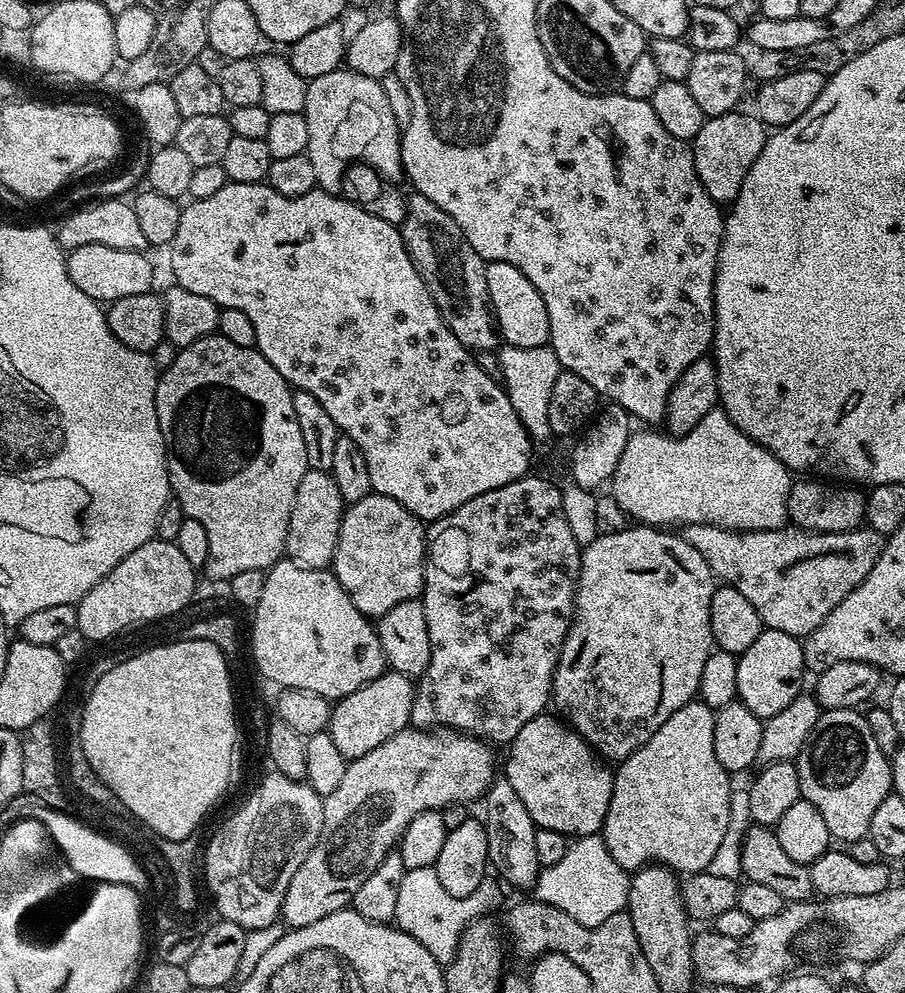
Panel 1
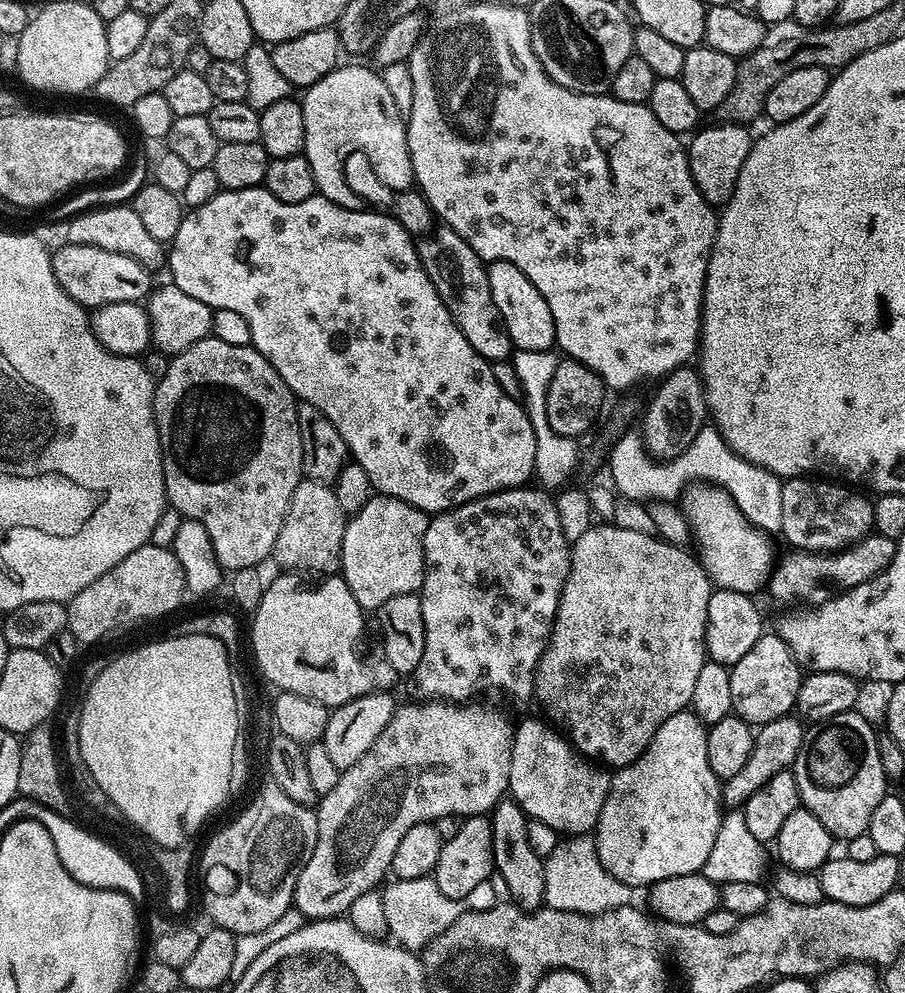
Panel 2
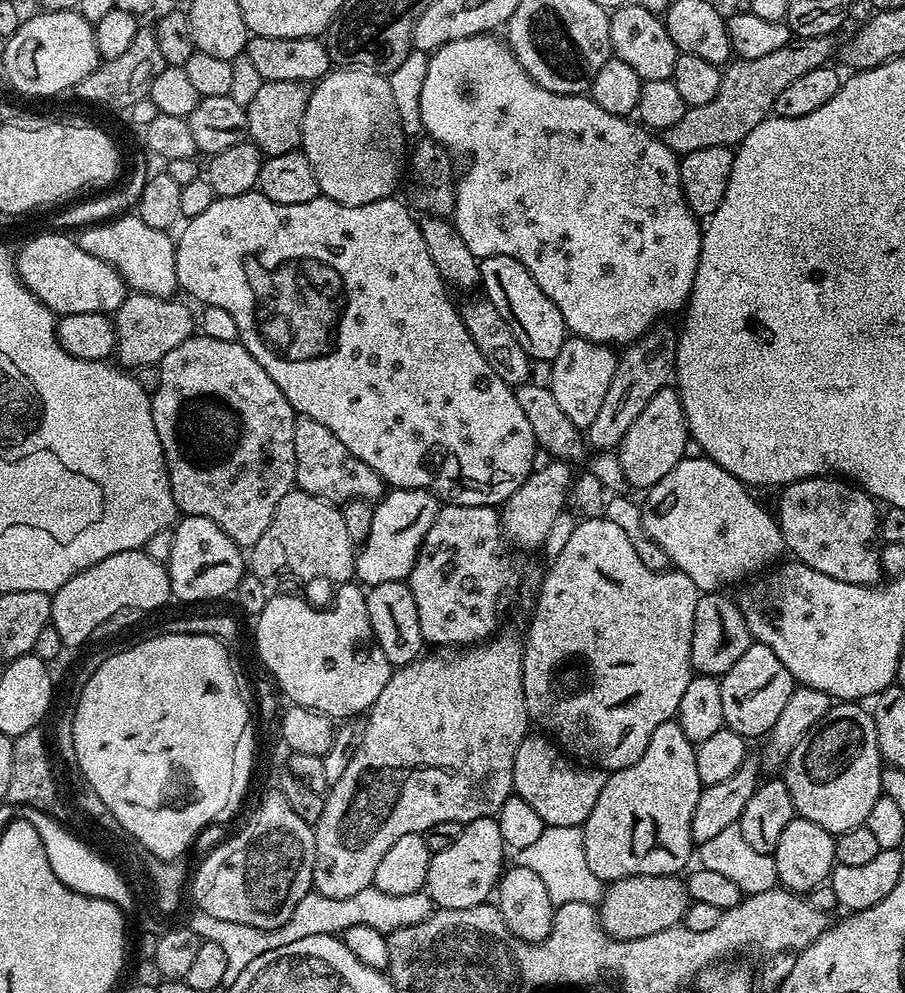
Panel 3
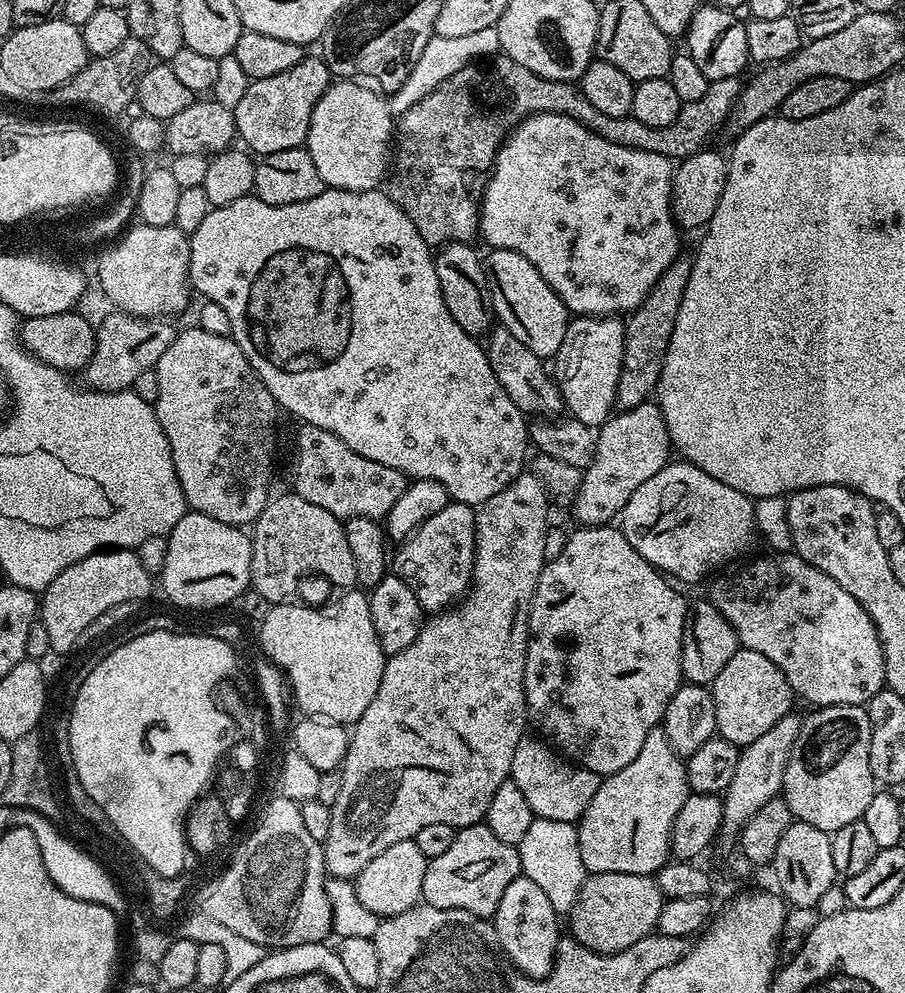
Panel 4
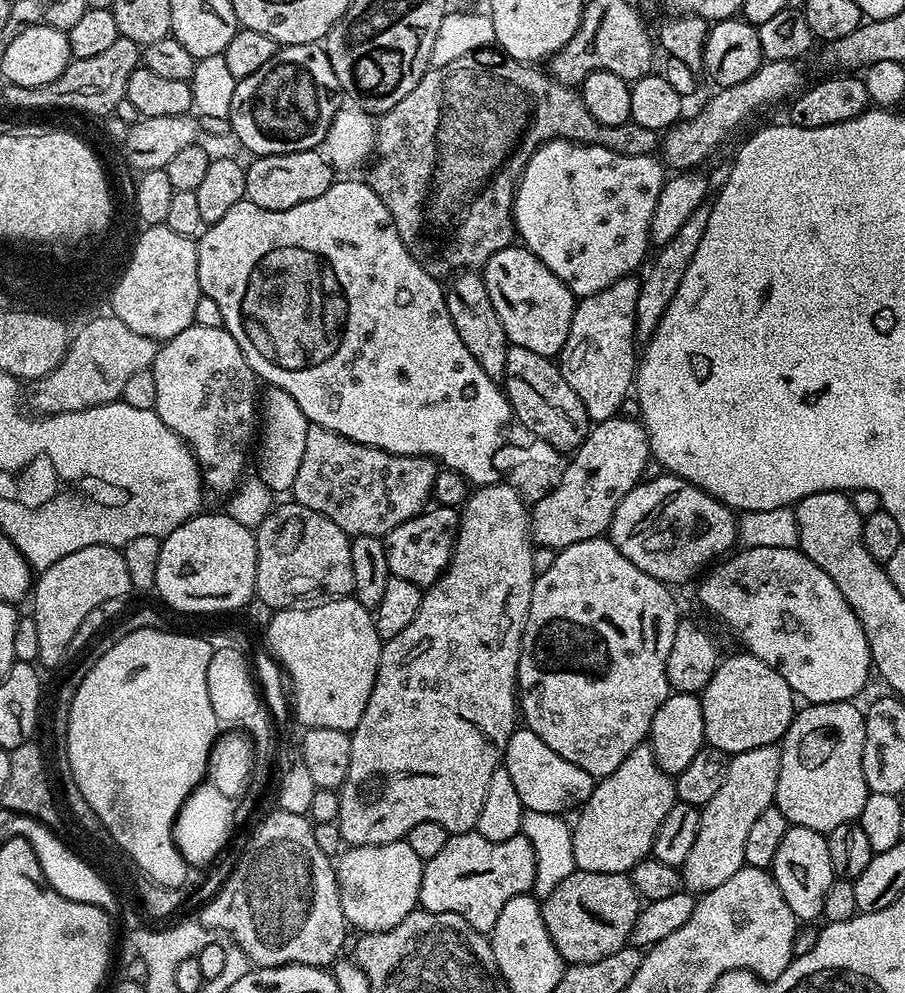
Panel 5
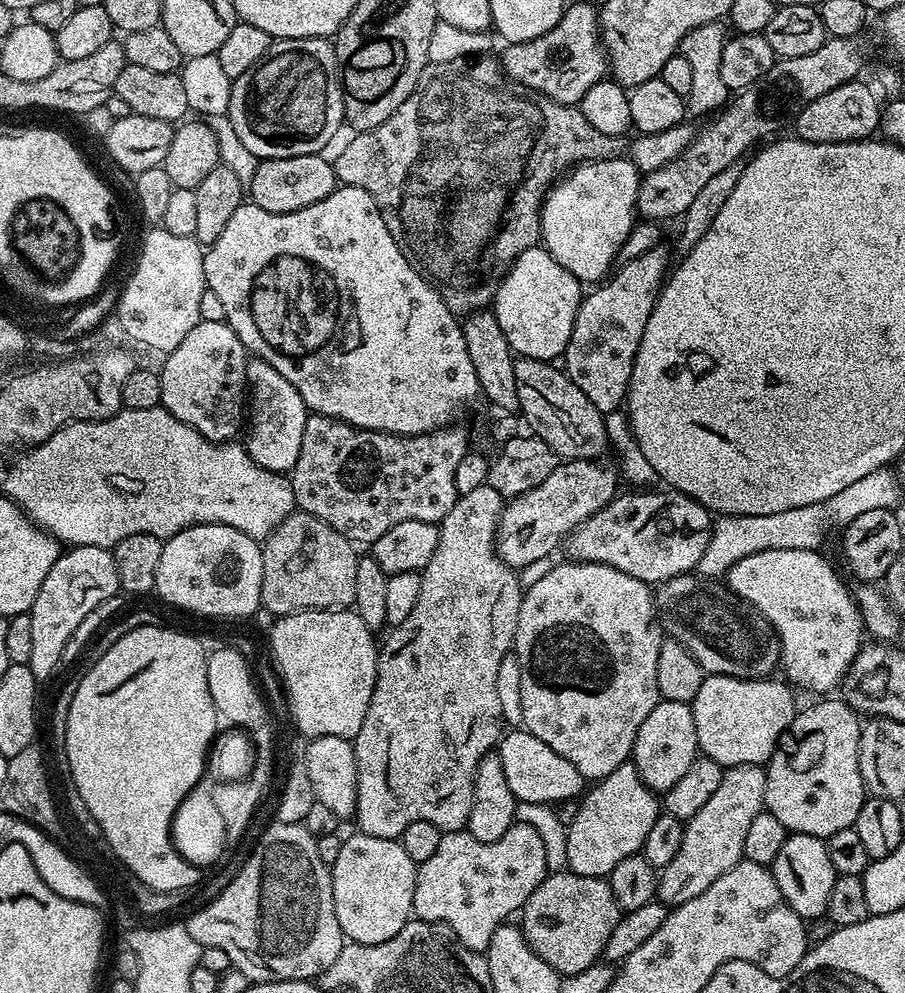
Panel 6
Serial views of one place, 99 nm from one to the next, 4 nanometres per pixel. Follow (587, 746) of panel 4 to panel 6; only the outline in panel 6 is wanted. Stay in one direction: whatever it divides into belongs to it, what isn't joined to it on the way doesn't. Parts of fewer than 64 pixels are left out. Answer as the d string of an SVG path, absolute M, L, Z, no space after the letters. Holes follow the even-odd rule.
M553 563L550 574L545 574L538 578L538 582L527 585L520 598L514 645L514 660L516 656L516 664L520 667L520 716L524 719L523 727L527 732L534 734L534 738L542 738L542 742L546 742L550 750L562 754L562 758L571 762L577 768L578 774L584 776L585 781L595 782L606 778L610 770L618 770L618 766L629 763L632 747L638 738L638 726L646 722L650 710L654 710L654 706L661 701L658 690L658 650L662 650L662 642L666 636L656 614L653 589L647 583L604 564L565 563Z

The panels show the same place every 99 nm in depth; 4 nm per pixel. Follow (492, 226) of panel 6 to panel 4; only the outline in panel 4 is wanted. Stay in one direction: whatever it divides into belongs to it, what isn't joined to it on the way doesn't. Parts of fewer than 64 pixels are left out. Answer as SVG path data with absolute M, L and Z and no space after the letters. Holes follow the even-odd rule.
M497 54L483 62L468 64L458 74L454 74L446 82L442 82L422 98L410 110L398 117L394 128L394 163L386 180L386 191L389 198L418 226L418 234L429 246L443 246L456 241L472 242L480 231L480 201L484 188L488 185L488 177L500 146L508 139L513 128L528 116L537 116L540 112L562 112L585 124L594 134L606 138L606 142L614 142L618 146L630 146L634 150L646 150L646 154L662 154L668 160L679 162L695 152L703 152L709 147L712 135L720 127L729 123L733 108L740 99L741 81L737 78L722 78L709 83L706 94L689 104L681 103L678 118L670 122L670 126L646 126L646 122L638 122L631 114L610 118L610 114L602 114L602 110L594 110L586 94L582 94L579 83L566 80L551 80L534 74L534 70L526 70L526 66L518 66L503 54Z

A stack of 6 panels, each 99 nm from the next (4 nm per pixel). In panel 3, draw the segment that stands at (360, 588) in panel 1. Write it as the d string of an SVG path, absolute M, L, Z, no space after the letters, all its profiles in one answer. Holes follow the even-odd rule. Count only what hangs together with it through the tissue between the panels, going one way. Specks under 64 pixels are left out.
M392 488L374 504L374 522L370 534L359 545L356 554L355 579L361 585L373 588L382 582L407 581L410 570L418 558L418 550L426 538L426 530L434 526L442 501L433 492L421 488Z

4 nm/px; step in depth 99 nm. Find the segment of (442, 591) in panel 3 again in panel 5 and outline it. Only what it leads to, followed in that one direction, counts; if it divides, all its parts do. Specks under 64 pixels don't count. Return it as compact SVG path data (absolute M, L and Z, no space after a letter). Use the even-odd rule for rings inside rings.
M443 506L429 507L420 515L402 522L402 526L394 526L394 530L390 530L382 537L386 562L392 575L406 578L406 582L414 582L422 590L429 588L448 569L459 528L459 511Z

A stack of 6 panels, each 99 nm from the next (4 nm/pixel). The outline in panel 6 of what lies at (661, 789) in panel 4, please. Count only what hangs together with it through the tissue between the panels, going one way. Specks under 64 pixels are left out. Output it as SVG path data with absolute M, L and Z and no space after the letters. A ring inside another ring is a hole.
M631 762L618 766L618 770L610 770L606 778L595 781L576 806L572 821L569 819L566 824L566 862L567 871L583 876L607 878L622 858L637 855L644 847L646 834L650 834L650 826L662 815L657 793L642 782Z

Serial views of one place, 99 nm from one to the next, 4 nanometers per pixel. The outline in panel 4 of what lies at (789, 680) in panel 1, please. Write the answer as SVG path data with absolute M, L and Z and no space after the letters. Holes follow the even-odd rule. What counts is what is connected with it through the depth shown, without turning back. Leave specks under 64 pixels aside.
M737 647L734 658L722 666L718 678L710 685L714 698L714 718L717 733L730 742L741 746L754 742L761 734L766 734L774 722L793 711L794 693L786 674L758 650Z

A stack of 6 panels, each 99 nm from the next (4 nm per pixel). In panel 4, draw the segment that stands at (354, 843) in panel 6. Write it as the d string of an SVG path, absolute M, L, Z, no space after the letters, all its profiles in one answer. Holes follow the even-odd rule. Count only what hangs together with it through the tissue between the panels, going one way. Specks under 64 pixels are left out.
M415 840L394 842L394 846L382 850L378 858L366 862L366 866L362 866L362 870L354 877L358 902L381 918L410 910L421 903L422 882L426 878L428 861L422 850L418 850Z

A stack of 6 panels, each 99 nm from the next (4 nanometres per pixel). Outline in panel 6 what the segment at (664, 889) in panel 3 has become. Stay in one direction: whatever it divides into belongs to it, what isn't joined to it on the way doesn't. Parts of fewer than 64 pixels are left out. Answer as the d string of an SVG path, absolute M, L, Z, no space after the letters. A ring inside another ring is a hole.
M567 870L551 873L530 894L530 898L524 903L518 913L518 926L524 931L526 942L561 977L582 974L588 967L601 959L606 946L606 938L614 934L614 926L618 926L622 910L614 898L614 890L610 890L607 879L603 876L583 876Z

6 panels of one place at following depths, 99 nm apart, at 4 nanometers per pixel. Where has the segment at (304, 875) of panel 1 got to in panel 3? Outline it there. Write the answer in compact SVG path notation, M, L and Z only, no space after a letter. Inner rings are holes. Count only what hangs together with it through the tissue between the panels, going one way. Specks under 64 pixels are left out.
M497 634L481 643L465 646L459 650L436 650L433 656L421 655L414 662L401 664L395 669L386 682L382 694L378 694L378 702L374 702L366 713L364 720L364 733L359 746L354 750L350 758L350 766L342 773L338 782L330 785L324 796L324 809L322 818L314 826L316 834L316 853L314 854L314 870L312 871L313 889L326 898L350 898L358 894L358 890L366 890L373 887L372 879L374 870L378 870L378 862L398 838L405 834L422 834L430 830L430 826L437 822L458 822L469 824L474 818L495 817L500 807L506 803L508 797L513 795L514 789L514 754L518 754L518 746L522 746L524 737L529 735L530 721L526 710L526 698L524 697L524 646L519 639L512 636Z

